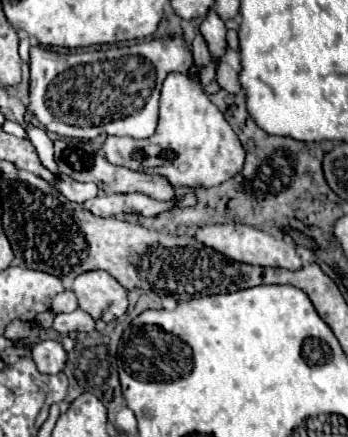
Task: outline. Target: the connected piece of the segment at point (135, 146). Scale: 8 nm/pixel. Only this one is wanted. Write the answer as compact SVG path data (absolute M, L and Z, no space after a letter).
M169 74L165 78L159 102L159 126L153 136L143 140L131 136L107 136L103 152L111 164L161 174L173 188L219 186L227 182L227 178L239 174L245 162L245 150L237 134L209 100L201 82L187 78L187 74Z

